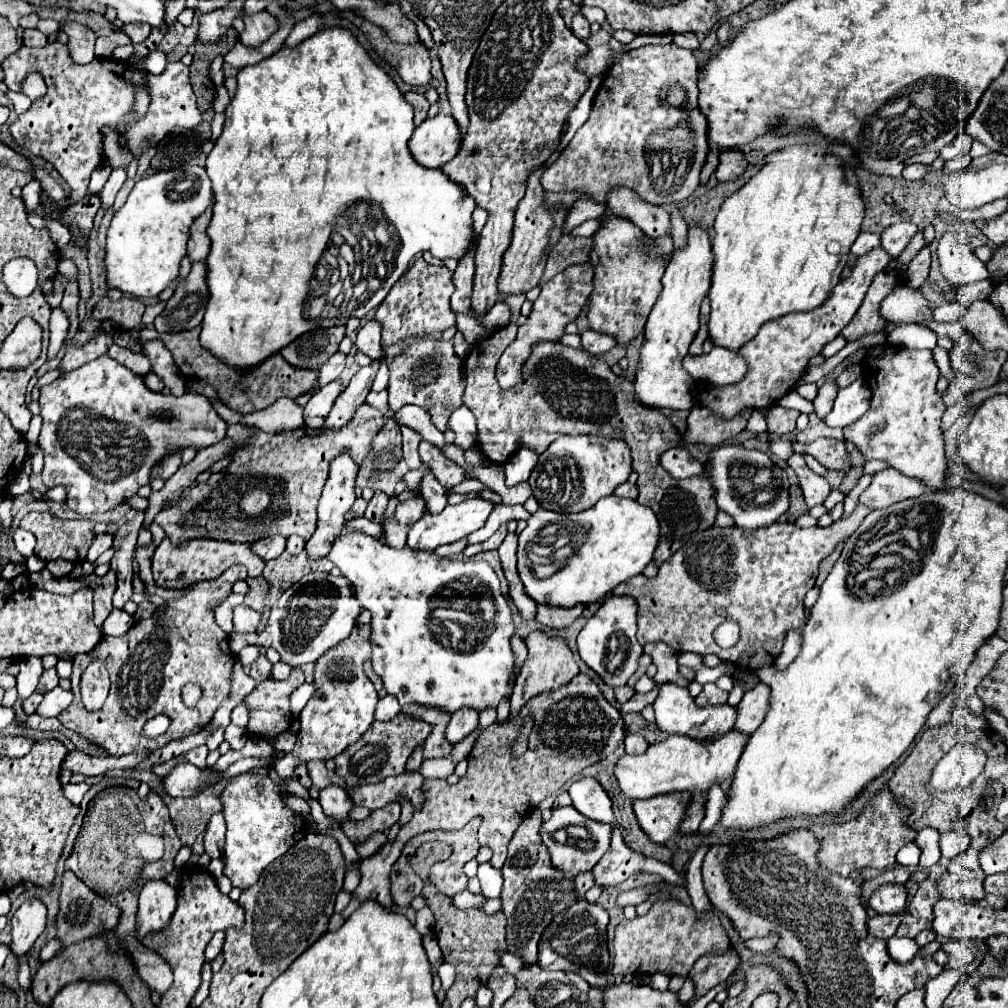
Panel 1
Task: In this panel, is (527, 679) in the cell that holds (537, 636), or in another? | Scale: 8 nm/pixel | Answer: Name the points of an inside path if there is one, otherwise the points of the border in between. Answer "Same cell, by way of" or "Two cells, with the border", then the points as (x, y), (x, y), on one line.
Same cell, by way of (531, 680)

